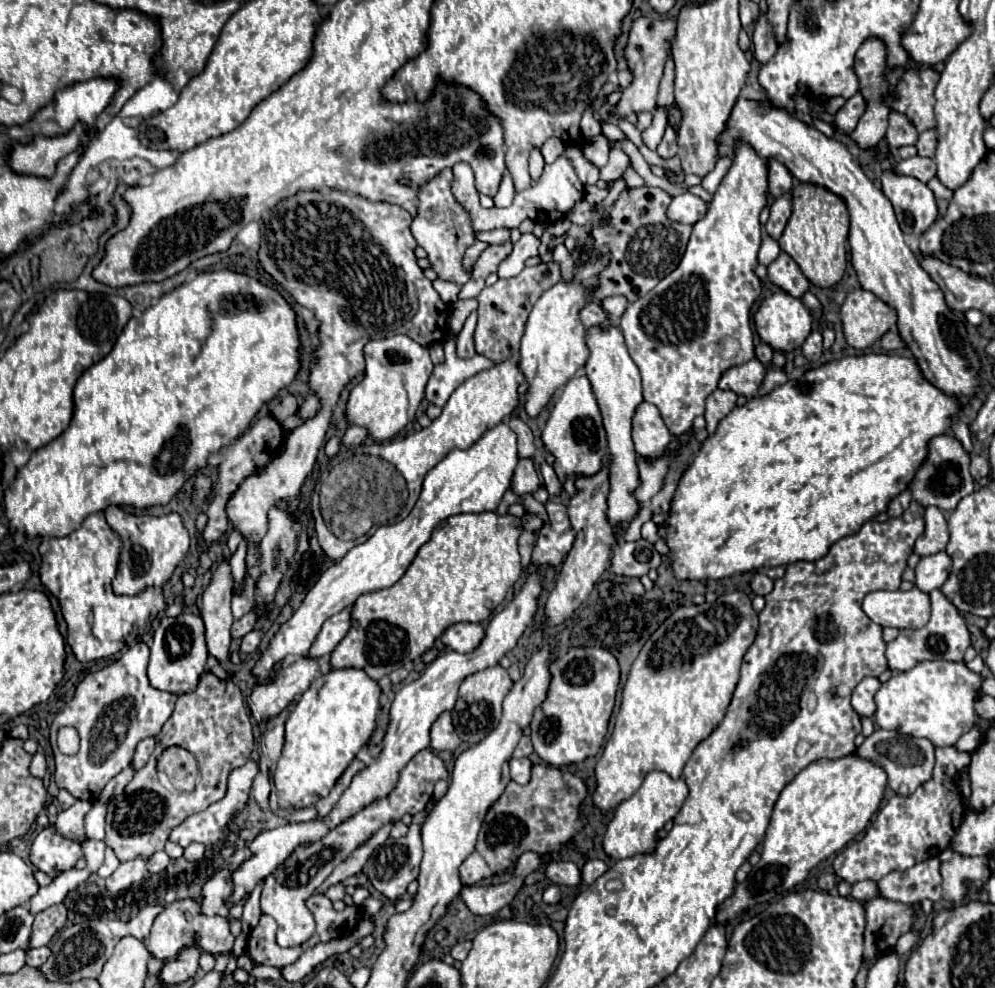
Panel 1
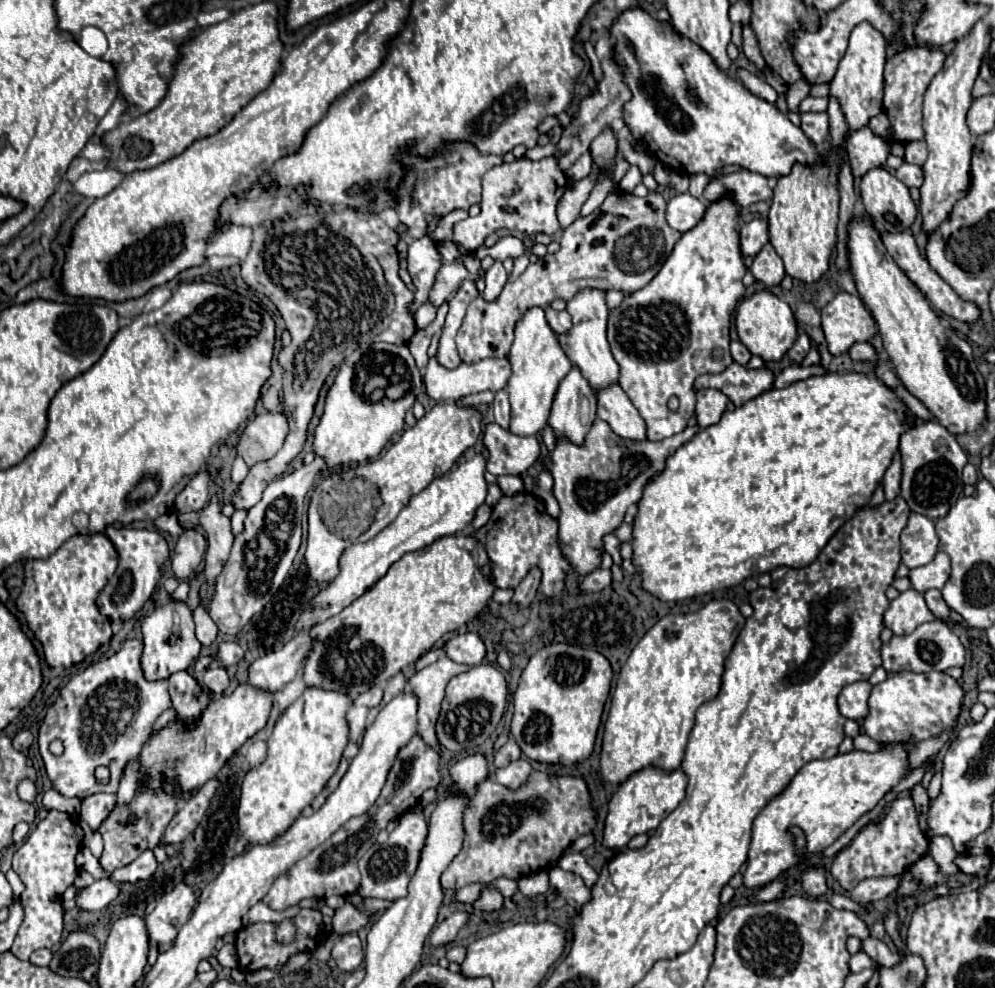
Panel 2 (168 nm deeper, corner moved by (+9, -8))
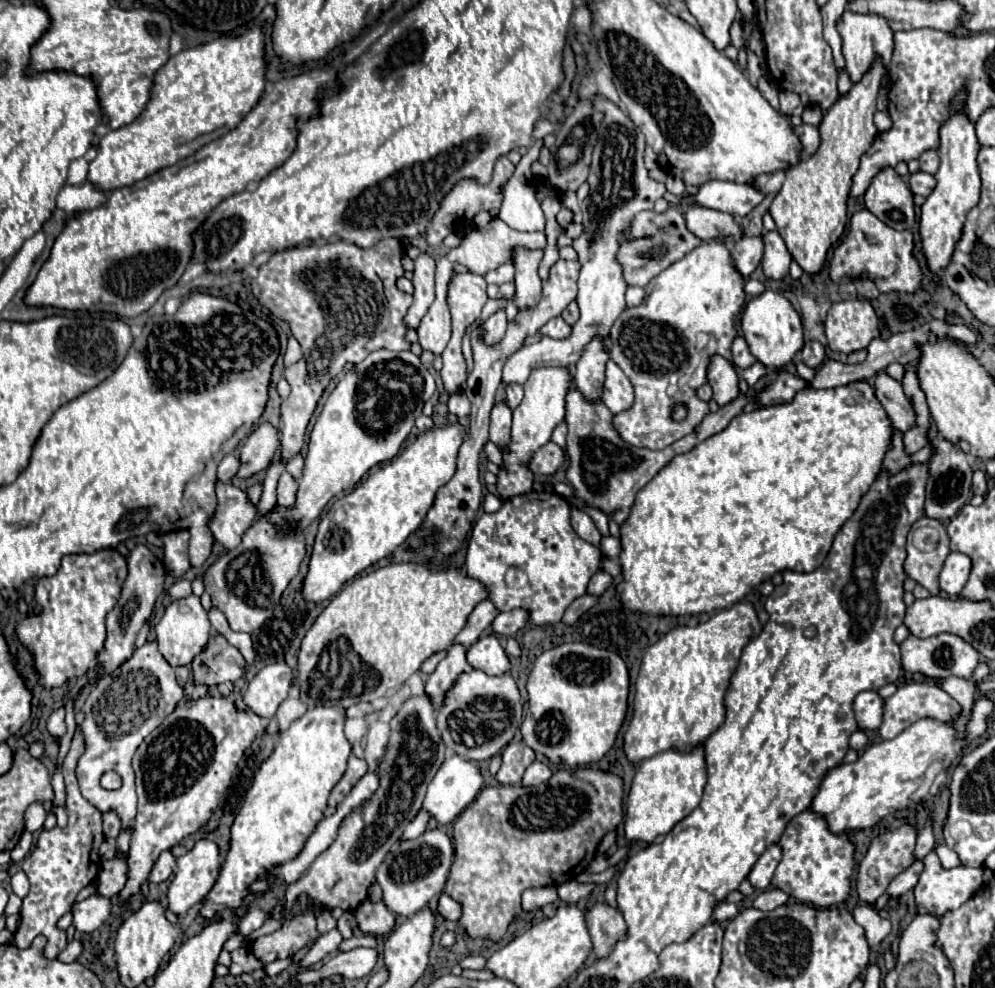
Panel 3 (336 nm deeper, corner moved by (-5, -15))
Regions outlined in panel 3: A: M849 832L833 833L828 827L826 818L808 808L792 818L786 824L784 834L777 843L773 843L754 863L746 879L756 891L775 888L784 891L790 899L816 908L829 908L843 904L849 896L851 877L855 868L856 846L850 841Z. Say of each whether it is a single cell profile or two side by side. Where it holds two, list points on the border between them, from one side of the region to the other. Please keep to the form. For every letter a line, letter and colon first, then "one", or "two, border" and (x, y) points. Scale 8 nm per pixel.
A: two, border (779, 843), (780, 858), (771, 876), (771, 887)

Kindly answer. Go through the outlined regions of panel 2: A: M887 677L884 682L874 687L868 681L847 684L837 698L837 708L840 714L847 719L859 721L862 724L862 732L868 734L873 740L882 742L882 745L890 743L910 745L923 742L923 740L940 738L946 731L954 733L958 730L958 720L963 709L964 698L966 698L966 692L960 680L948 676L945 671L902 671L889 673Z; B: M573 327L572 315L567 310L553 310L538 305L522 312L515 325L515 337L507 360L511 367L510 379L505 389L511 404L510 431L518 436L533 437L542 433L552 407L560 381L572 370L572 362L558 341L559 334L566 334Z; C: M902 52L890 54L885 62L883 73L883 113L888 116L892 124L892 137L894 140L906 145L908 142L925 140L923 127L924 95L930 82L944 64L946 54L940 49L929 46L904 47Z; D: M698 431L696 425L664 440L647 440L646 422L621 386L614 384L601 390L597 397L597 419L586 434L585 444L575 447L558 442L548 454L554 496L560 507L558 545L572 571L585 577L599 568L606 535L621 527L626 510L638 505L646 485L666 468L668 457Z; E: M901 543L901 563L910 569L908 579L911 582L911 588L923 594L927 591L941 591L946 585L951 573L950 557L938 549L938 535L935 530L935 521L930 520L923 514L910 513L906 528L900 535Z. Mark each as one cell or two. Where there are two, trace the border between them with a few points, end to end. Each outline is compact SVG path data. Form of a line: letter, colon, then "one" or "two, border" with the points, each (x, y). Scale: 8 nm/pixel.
A: two, border (872, 687), (867, 700), (868, 713), (861, 722)
B: two, border (545, 307), (547, 323), (557, 335)
C: one
D: two, border (597, 419), (603, 419), (622, 438), (638, 441), (646, 439)
E: two, border (939, 551), (929, 562), (910, 569)

